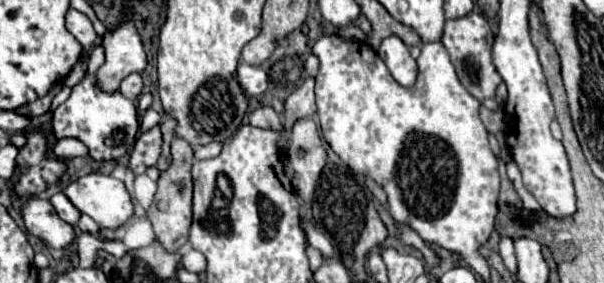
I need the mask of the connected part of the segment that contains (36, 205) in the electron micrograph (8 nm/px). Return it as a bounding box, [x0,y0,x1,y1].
[21,197,75,249]

